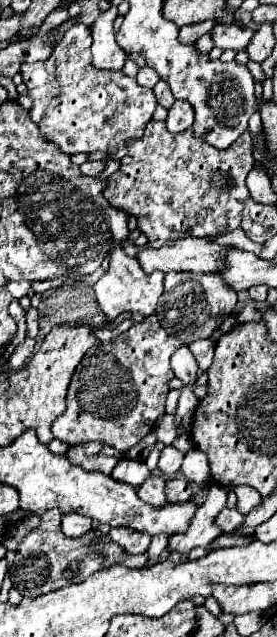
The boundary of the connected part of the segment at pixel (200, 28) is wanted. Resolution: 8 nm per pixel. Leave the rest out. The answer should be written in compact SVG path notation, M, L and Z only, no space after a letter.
M208 19L206 23L198 23L198 25L186 25L180 29L180 39L182 39L182 43L194 43L204 33L208 33L214 25L216 25L214 19Z

